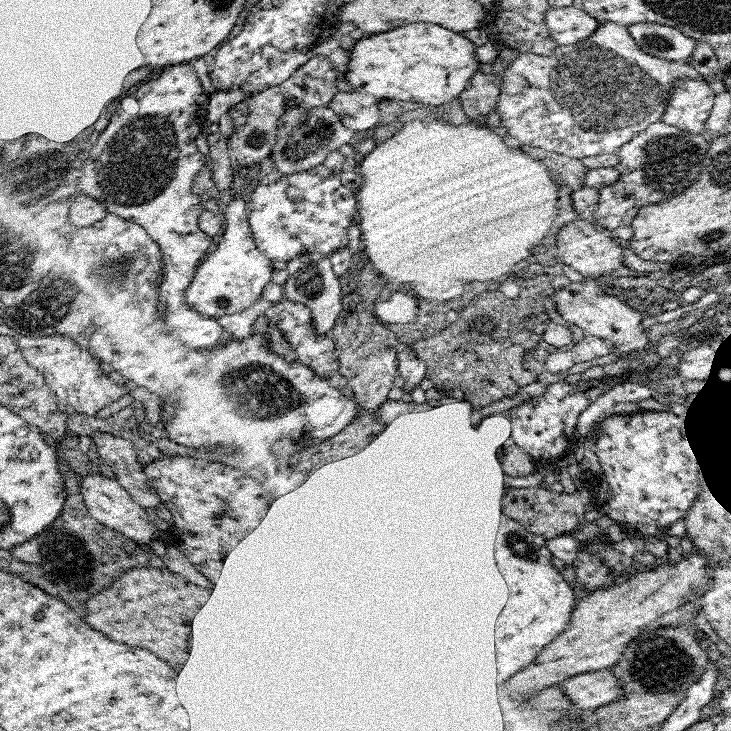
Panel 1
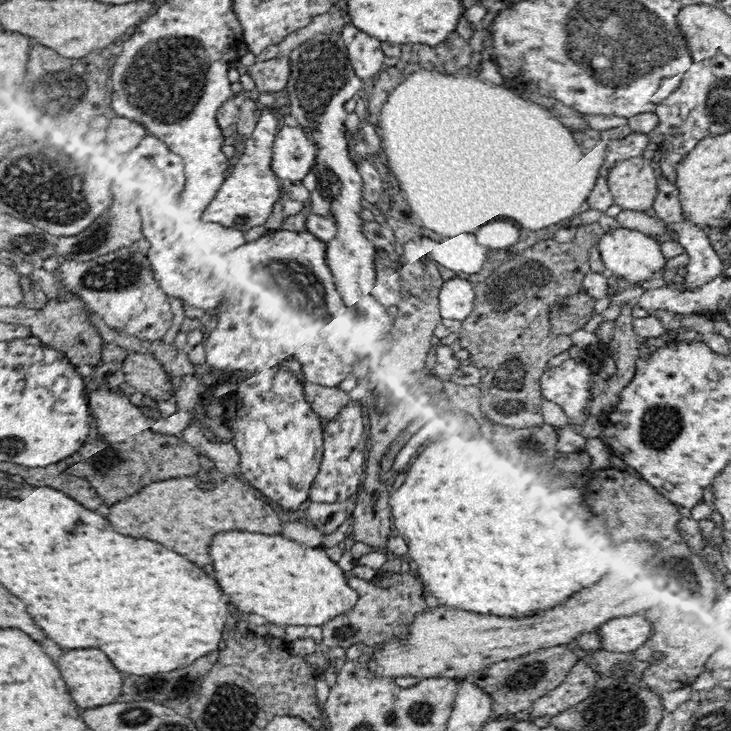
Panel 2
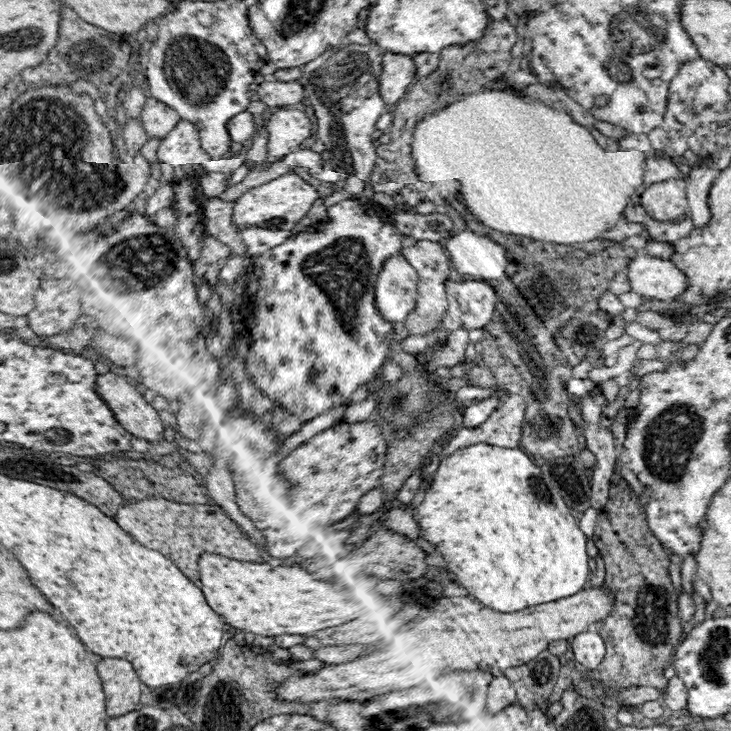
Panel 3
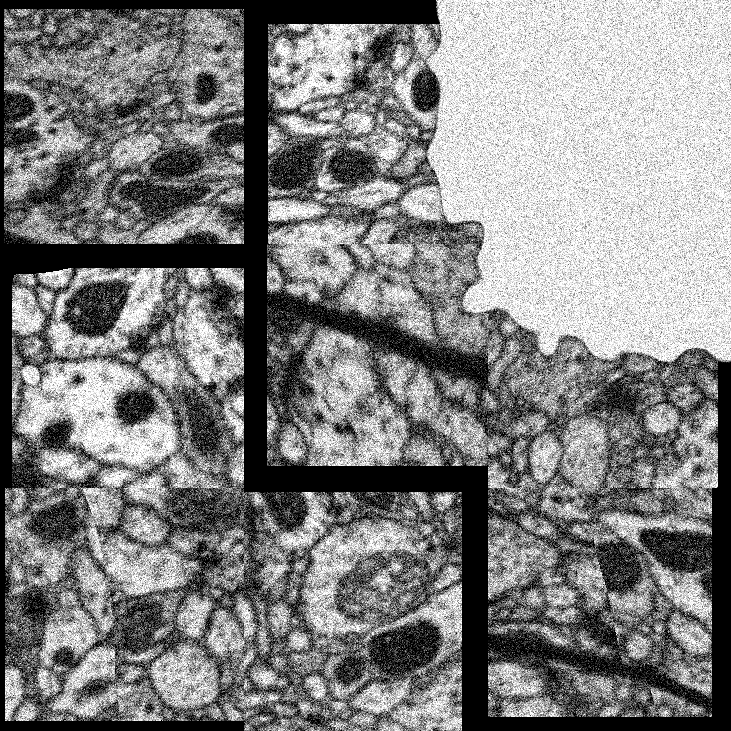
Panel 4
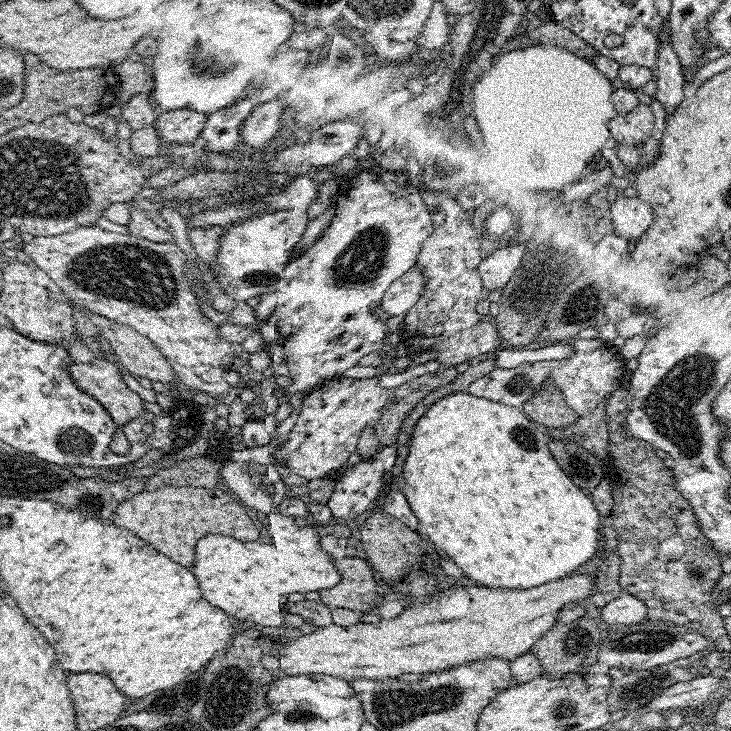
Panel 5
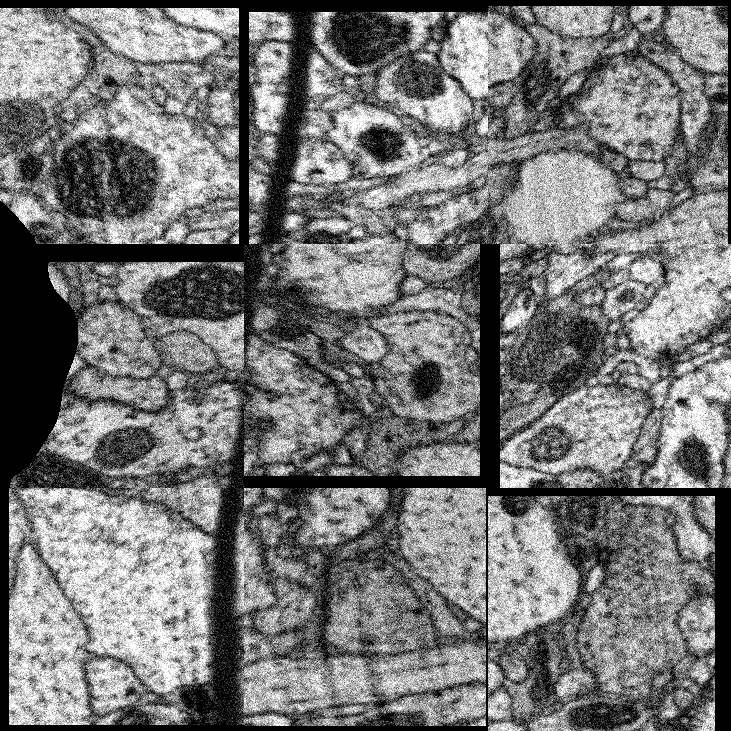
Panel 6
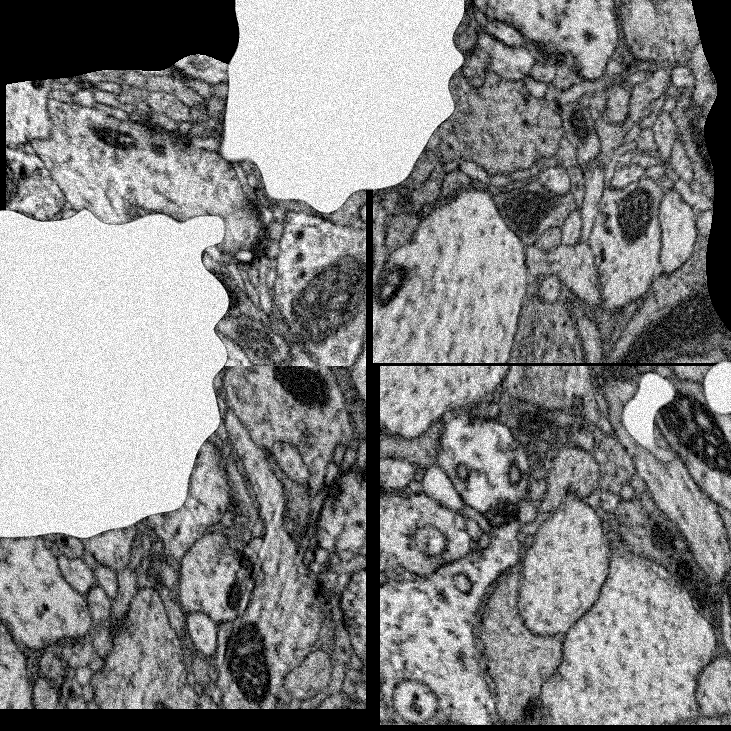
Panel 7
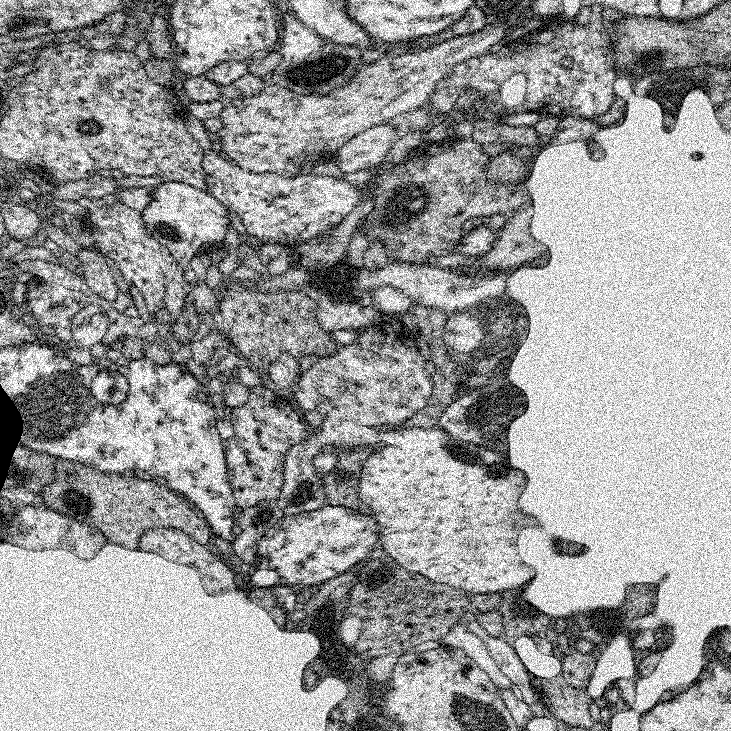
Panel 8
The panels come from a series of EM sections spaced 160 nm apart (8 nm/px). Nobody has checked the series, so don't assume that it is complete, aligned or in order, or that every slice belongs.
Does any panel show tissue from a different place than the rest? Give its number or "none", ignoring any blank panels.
4

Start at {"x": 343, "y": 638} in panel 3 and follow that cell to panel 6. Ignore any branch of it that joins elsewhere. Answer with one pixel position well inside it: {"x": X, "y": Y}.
{"x": 292, "y": 610}

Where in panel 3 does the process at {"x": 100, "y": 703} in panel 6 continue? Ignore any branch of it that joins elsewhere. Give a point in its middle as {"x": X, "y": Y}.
{"x": 123, "y": 690}

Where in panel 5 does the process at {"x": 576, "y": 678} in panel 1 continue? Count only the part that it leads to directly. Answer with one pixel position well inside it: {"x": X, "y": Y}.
{"x": 625, "y": 611}

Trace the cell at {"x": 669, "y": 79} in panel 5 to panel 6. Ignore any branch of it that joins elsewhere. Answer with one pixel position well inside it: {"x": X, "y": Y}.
{"x": 696, "y": 111}

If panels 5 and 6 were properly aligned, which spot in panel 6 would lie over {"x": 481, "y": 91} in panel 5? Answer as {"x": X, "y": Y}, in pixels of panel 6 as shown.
{"x": 508, "y": 188}

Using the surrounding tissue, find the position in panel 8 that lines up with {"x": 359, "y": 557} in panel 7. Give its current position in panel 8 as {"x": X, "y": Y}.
{"x": 235, "y": 410}

